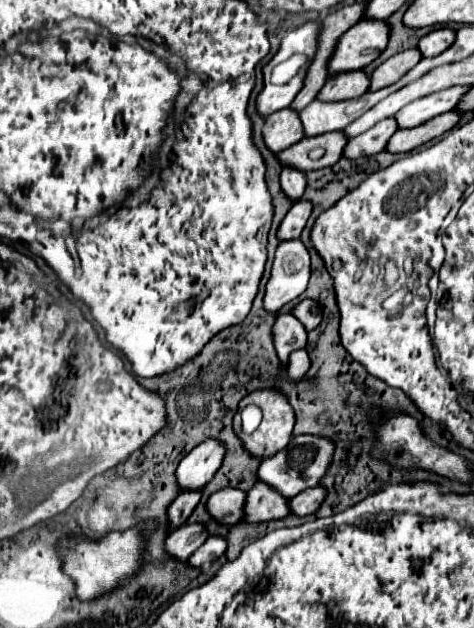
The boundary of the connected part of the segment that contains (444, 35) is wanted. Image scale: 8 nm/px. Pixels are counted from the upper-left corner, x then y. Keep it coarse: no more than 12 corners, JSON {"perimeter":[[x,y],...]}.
{"perimeter":[[450,27],[434,29],[420,39],[422,57],[436,57],[456,41]]}

